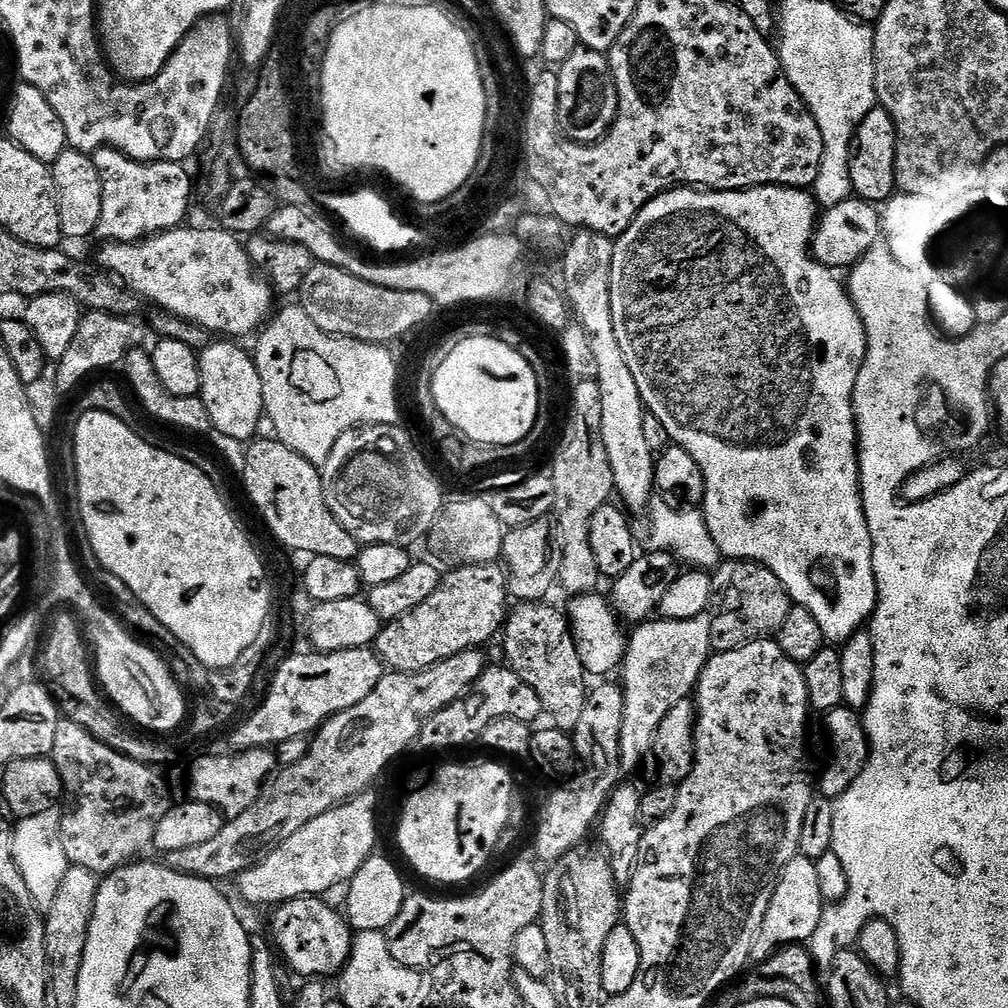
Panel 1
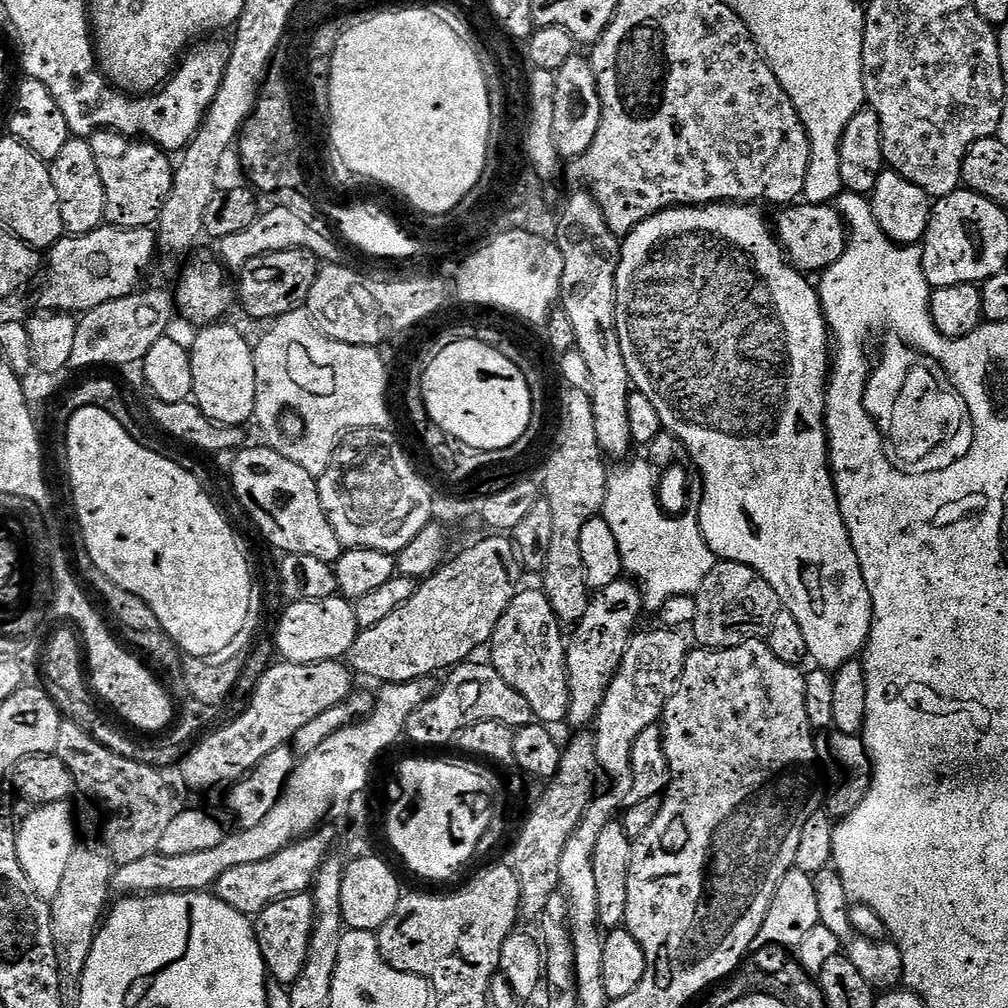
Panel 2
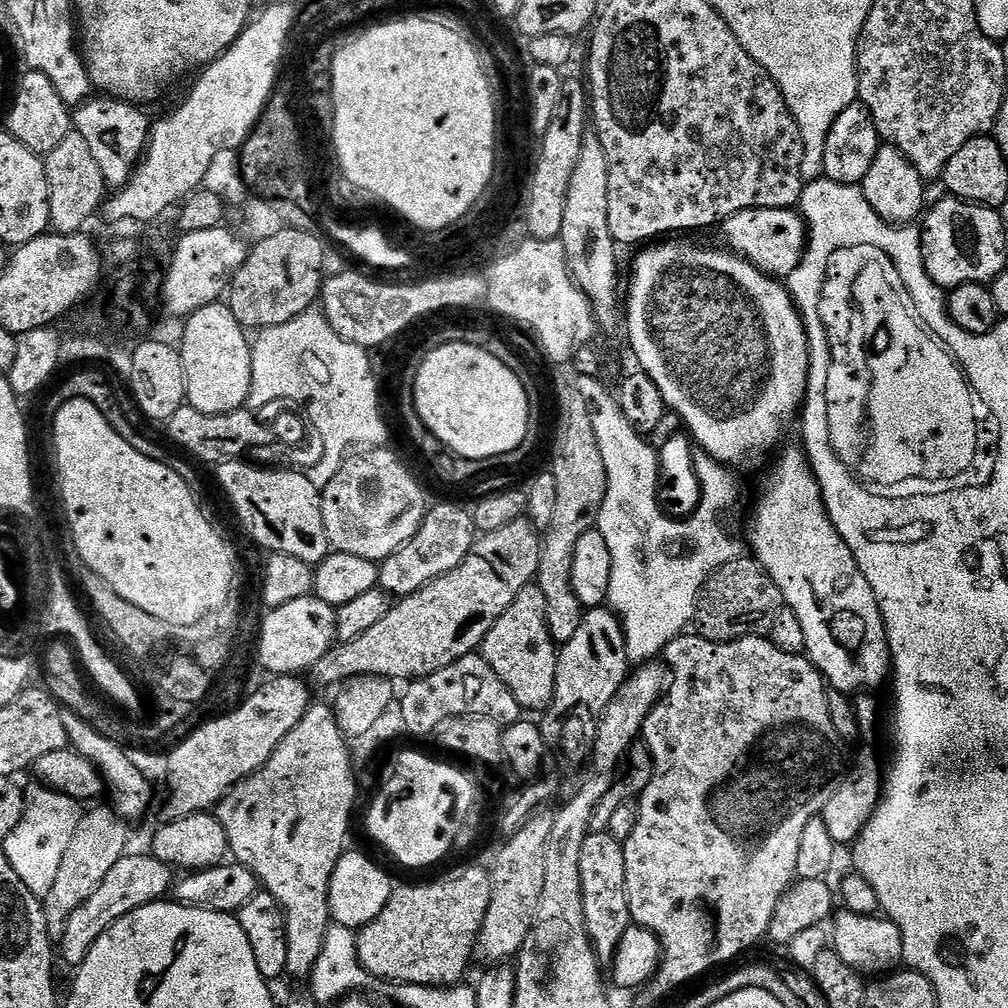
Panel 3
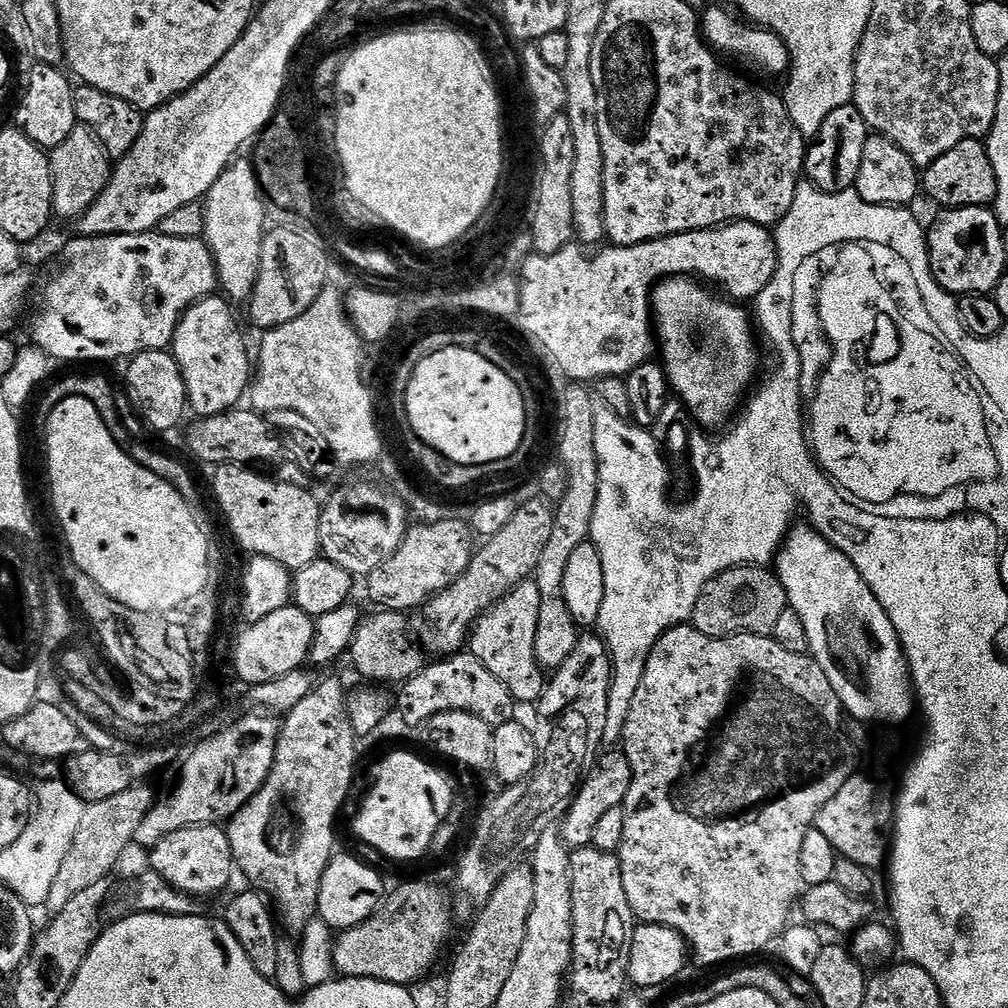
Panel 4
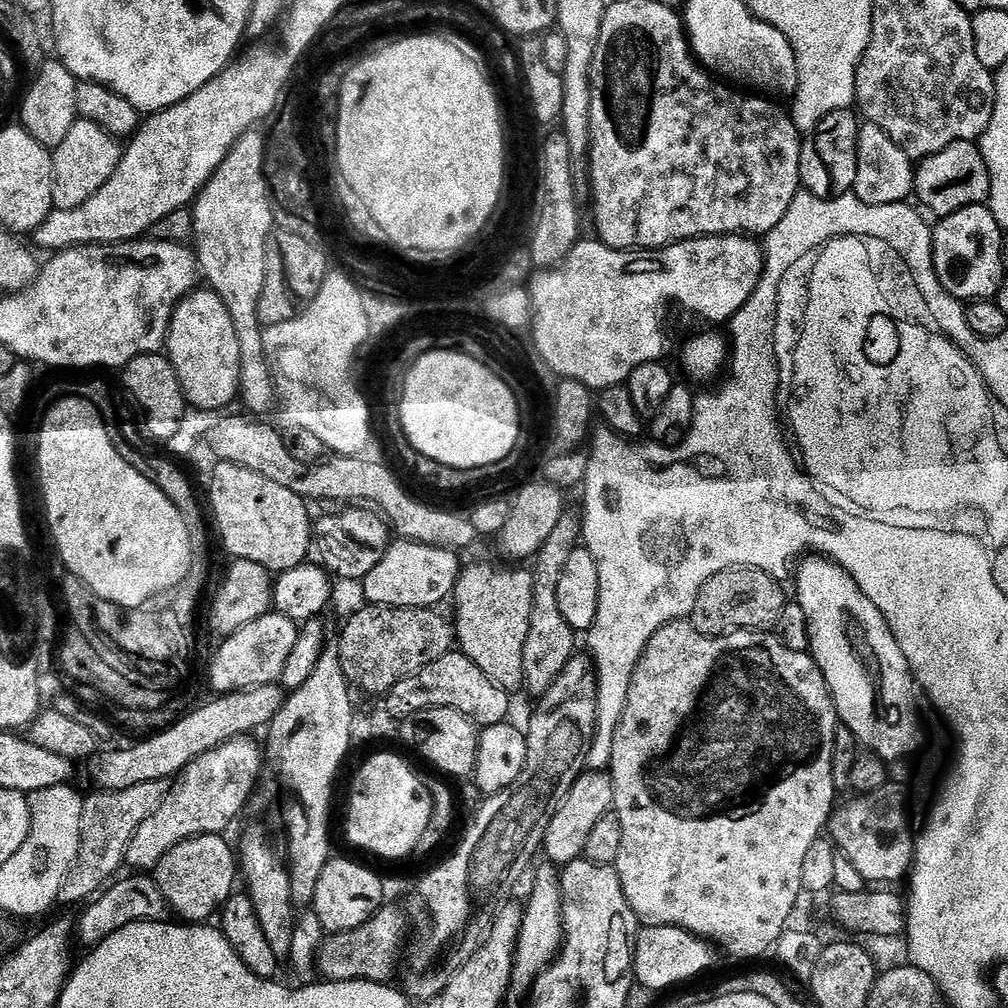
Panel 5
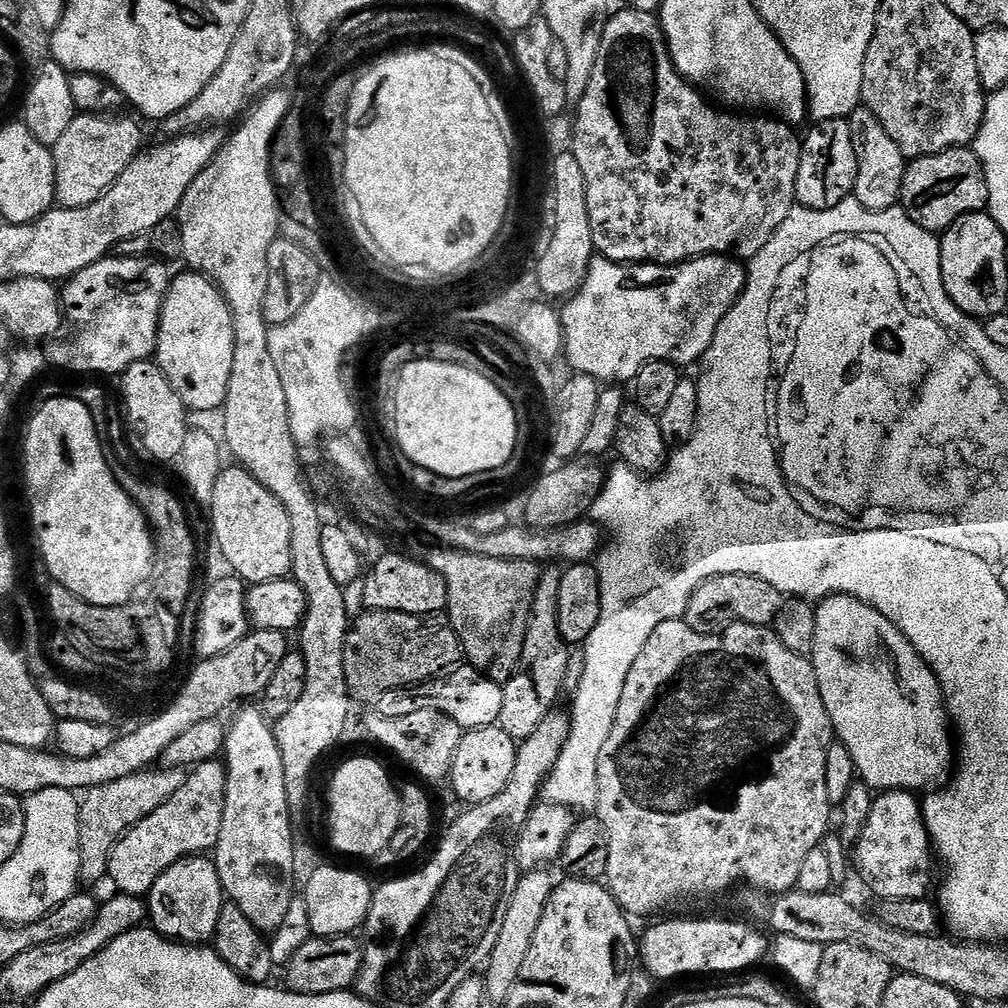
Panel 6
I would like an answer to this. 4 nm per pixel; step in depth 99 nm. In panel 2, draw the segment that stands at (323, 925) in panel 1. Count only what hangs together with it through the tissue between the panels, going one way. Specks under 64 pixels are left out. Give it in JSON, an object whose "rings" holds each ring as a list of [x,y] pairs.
{"rings":[[[296,892],[293,896],[283,896],[281,900],[274,901],[267,906],[255,917],[254,927],[260,953],[264,959],[264,967],[267,975],[277,984],[291,986],[302,974],[304,963],[310,950],[310,938],[316,925],[316,902],[308,892]]]}

